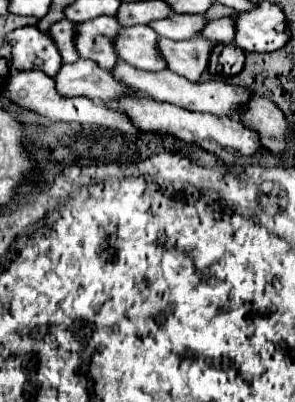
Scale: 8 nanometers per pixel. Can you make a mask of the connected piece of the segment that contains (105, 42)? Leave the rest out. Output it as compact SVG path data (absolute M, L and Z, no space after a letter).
M103 16L77 24L77 50L81 58L95 60L101 68L113 68L119 60L115 38L121 24L115 16Z

